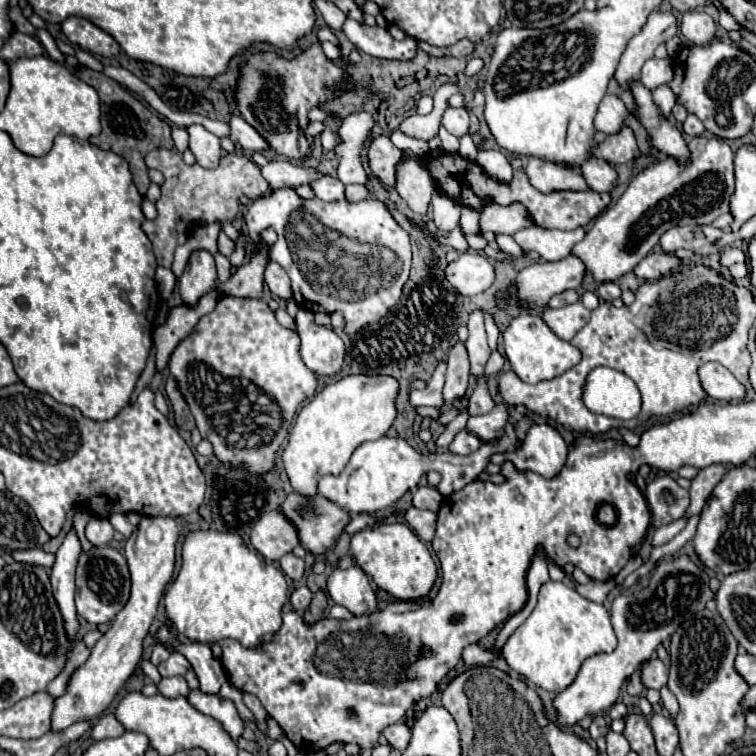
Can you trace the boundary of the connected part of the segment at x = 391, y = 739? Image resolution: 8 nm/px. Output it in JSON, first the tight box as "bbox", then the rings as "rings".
{"bbox":[382,723,410,751],"rings":[[[394,723],[394,725],[384,727],[382,735],[392,745],[392,749],[402,751],[402,749],[406,749],[406,745],[410,741],[410,727],[406,723]]]}

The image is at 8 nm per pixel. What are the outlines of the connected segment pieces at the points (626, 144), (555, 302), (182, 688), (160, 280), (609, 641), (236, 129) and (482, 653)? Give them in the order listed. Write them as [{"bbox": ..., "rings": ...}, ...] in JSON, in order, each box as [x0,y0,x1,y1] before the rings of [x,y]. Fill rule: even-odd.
[{"bbox":[592,127,640,163],"rings":[[[622,127],[620,133],[608,135],[604,143],[598,147],[592,147],[592,153],[608,163],[628,163],[640,157],[640,149],[636,145],[636,139],[632,135],[630,127]]]},{"bbox":[548,291,580,309],"rings":[[[562,291],[562,293],[554,295],[554,297],[548,301],[548,307],[552,307],[552,309],[556,309],[556,307],[564,307],[564,305],[574,303],[574,301],[578,301],[578,299],[580,299],[580,297],[578,297],[576,291]]]},{"bbox":[158,677,190,699],"rings":[[[164,677],[158,685],[158,691],[164,697],[174,699],[174,697],[186,697],[190,693],[190,687],[188,687],[184,677]]]},{"bbox":[156,267,176,299],"rings":[[[158,267],[156,269],[156,283],[158,283],[158,289],[160,289],[160,295],[164,299],[168,299],[172,295],[172,289],[176,285],[176,277],[170,269],[164,269],[164,267]]]},{"bbox":[502,581,616,693],"rings":[[[546,581],[530,617],[504,643],[502,657],[516,673],[524,675],[536,687],[558,693],[574,681],[584,659],[612,651],[614,647],[616,635],[610,625],[610,613],[602,603],[584,599],[576,589],[560,581]]]},{"bbox":[230,115,270,151],"rings":[[[234,115],[230,119],[230,127],[232,127],[232,141],[238,143],[242,149],[246,151],[266,151],[270,149],[268,141],[250,125],[246,123],[240,115]]]},{"bbox":[462,645,494,667],"rings":[[[468,645],[464,649],[464,655],[462,655],[464,663],[468,667],[476,667],[476,665],[488,665],[492,659],[494,659],[494,653],[492,651],[486,651],[482,649],[480,645]]]}]

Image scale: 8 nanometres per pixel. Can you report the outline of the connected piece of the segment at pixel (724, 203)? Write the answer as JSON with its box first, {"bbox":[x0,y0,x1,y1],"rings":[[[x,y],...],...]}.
{"bbox":[572,137,734,283],"rings":[[[692,137],[688,141],[688,147],[692,153],[688,167],[680,167],[670,157],[660,157],[654,165],[646,167],[630,181],[624,195],[602,215],[598,215],[594,225],[586,231],[586,237],[572,247],[572,255],[576,255],[584,263],[586,275],[594,277],[598,283],[618,281],[654,249],[666,229],[674,225],[710,225],[718,215],[728,213],[730,193],[734,191],[734,153],[730,145],[718,137]]]}

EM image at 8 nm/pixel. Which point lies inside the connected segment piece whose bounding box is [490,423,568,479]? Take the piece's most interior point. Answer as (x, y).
(544, 452)

